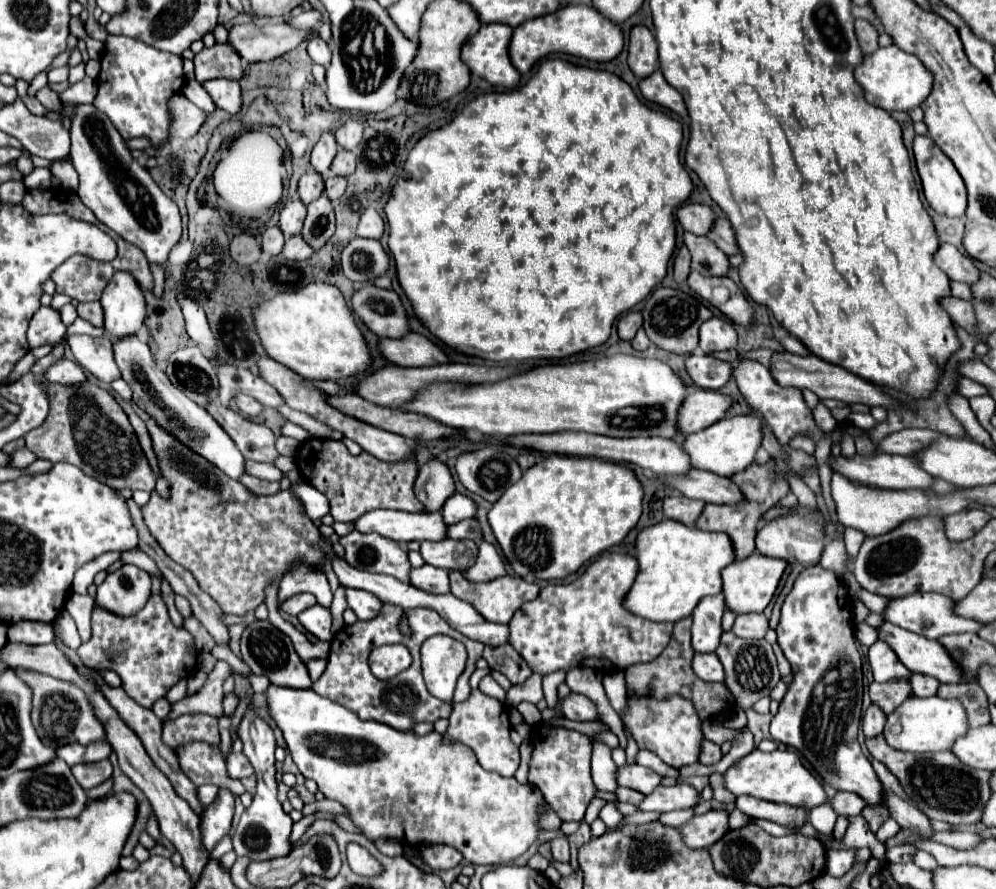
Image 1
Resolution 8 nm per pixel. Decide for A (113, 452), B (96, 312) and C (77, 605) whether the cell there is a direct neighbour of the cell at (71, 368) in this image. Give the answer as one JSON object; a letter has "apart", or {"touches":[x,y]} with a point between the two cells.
{"A":{"touches":[64,384]},"B":"apart","C":"apart"}

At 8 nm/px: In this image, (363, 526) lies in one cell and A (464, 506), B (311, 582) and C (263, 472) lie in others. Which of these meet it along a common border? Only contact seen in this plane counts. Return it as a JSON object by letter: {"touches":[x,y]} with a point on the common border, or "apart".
{"A":{"touches":[443,519]},"B":"apart","C":"apart"}

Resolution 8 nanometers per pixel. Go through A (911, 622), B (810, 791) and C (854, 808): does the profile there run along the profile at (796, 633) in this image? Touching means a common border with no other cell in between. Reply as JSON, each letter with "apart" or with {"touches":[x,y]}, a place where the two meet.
{"A":"apart","B":{"touches":[792,748]},"C":{"touches":[856,793]}}

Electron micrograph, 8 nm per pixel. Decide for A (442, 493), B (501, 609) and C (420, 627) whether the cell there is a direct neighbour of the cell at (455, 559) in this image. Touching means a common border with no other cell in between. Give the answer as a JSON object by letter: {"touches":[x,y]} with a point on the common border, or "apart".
{"A":"apart","B":{"touches":[456,568]},"C":"apart"}

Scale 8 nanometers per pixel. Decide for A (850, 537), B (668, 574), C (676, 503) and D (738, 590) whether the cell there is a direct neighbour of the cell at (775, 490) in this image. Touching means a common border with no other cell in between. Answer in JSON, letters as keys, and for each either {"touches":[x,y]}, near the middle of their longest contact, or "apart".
{"A":"apart","B":{"touches":[719,532]},"C":{"touches":[699,515]},"D":{"touches":[746,556]}}

